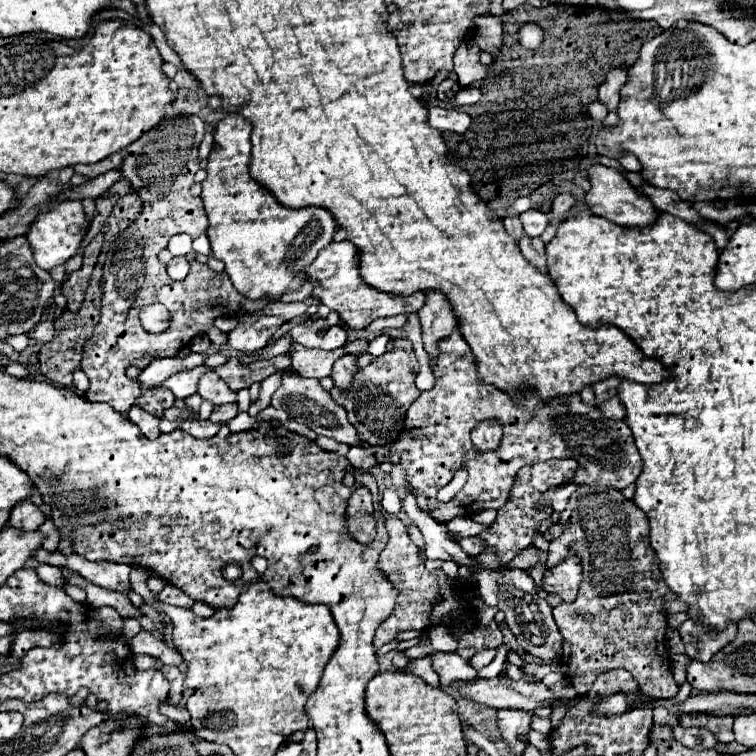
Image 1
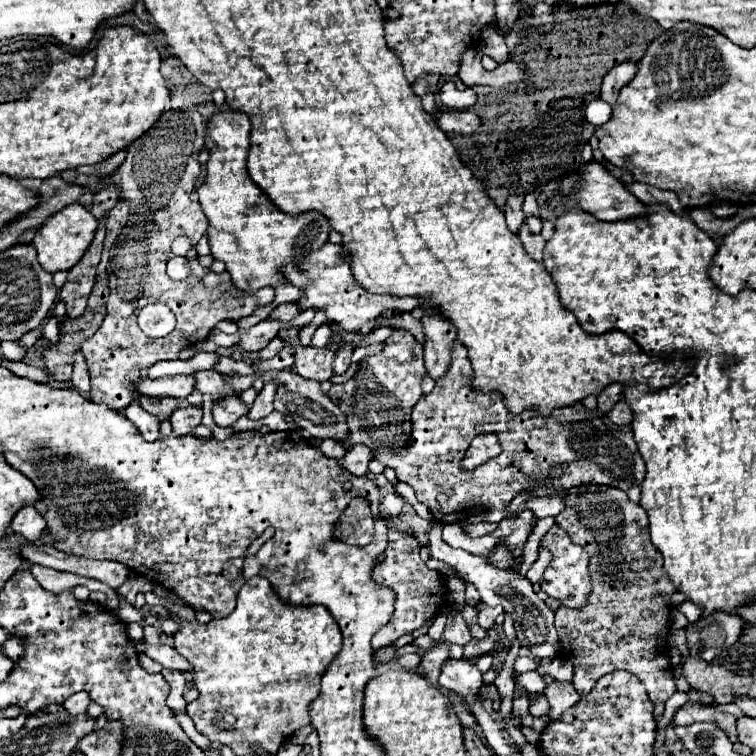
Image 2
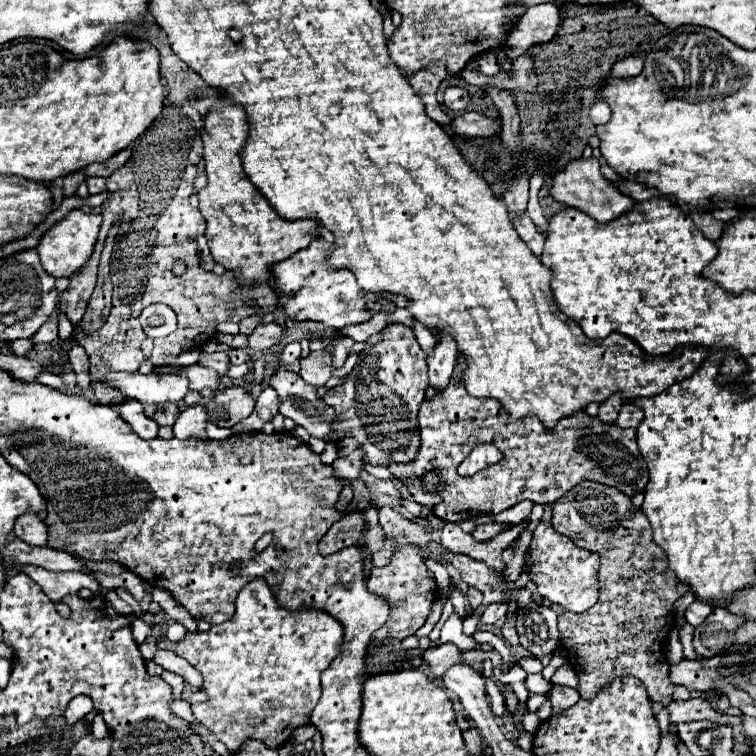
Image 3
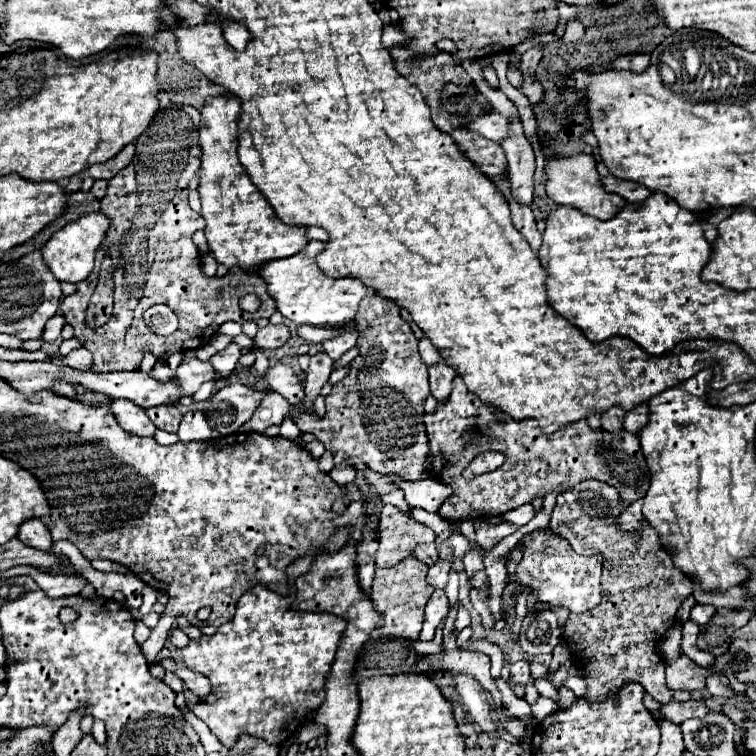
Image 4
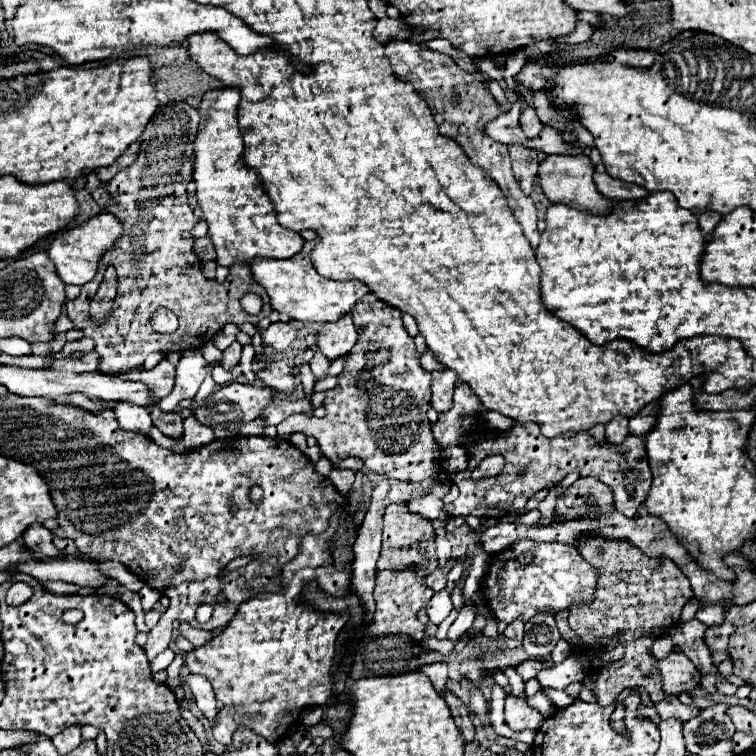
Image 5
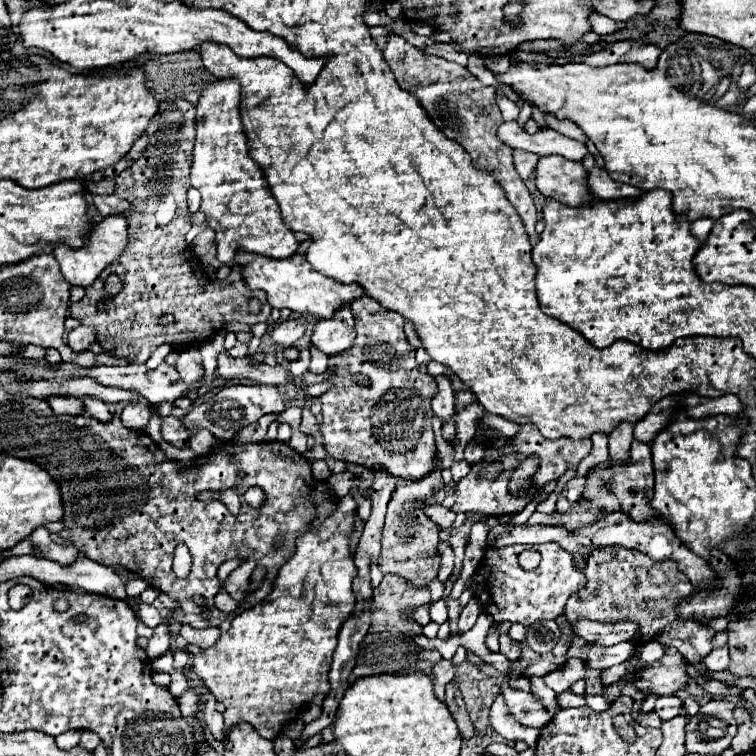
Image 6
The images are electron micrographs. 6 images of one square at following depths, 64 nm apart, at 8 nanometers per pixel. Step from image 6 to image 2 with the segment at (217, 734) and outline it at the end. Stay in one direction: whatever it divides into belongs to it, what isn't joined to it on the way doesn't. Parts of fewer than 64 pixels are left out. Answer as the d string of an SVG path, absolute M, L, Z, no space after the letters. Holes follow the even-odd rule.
M136 642L138 652L144 652L146 656L150 656L152 660L160 662L164 668L170 670L178 670L178 672L192 672L192 666L170 646L150 646L146 642Z

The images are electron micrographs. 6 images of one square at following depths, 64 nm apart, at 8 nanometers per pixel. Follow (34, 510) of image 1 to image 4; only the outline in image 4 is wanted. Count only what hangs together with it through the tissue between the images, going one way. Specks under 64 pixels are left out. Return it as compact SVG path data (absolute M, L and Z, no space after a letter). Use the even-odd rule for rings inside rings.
M40 520L24 522L24 524L20 526L18 538L20 538L26 546L36 548L36 550L42 550L42 552L50 552L50 548L52 548L52 536L50 536L48 528L46 528Z

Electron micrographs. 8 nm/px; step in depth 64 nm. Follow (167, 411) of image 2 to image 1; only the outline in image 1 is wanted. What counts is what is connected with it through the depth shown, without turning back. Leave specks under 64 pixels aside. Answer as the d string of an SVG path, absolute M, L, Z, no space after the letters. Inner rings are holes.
M152 388L152 390L144 390L144 394L136 400L136 404L138 404L140 408L148 410L150 414L162 418L164 410L170 408L170 406L174 404L174 400L176 400L176 398L172 396L172 392L162 390L162 388Z

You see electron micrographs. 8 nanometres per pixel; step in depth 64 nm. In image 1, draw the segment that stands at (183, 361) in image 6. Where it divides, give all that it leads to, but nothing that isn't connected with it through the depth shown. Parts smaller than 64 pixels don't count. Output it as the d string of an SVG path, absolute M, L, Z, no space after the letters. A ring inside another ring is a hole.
M206 372L200 382L198 382L198 394L212 402L212 404L226 404L226 402L236 402L236 392L232 392L224 380L216 372Z

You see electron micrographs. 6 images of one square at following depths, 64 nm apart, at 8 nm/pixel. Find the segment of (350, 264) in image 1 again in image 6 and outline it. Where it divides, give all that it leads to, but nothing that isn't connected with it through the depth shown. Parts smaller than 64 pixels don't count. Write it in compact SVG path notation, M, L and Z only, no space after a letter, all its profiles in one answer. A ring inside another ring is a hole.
M302 242L300 248L284 260L274 260L268 256L260 256L260 254L248 254L244 250L236 252L234 264L238 264L244 272L244 280L246 286L250 290L264 290L268 296L268 304L272 308L290 308L292 312L300 314L300 316L312 316L312 318L328 318L334 316L336 308L340 308L340 304L350 304L354 298L363 296L364 290L358 284L340 284L332 278L326 278L322 274L318 274L306 260L306 248L310 242Z

